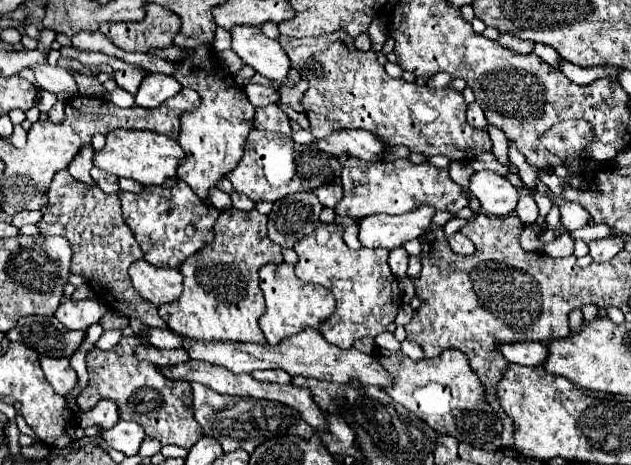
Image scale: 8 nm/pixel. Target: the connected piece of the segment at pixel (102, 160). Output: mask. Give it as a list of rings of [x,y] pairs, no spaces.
[[[117,128],[107,134],[107,144],[99,152],[95,152],[93,164],[107,174],[119,178],[133,178],[143,186],[151,186],[151,184],[163,184],[167,178],[173,178],[181,156],[185,156],[185,152],[173,138],[155,132]]]

